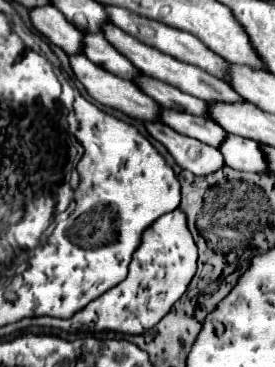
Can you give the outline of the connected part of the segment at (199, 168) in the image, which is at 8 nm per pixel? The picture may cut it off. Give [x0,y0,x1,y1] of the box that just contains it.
[146,122,224,176]

